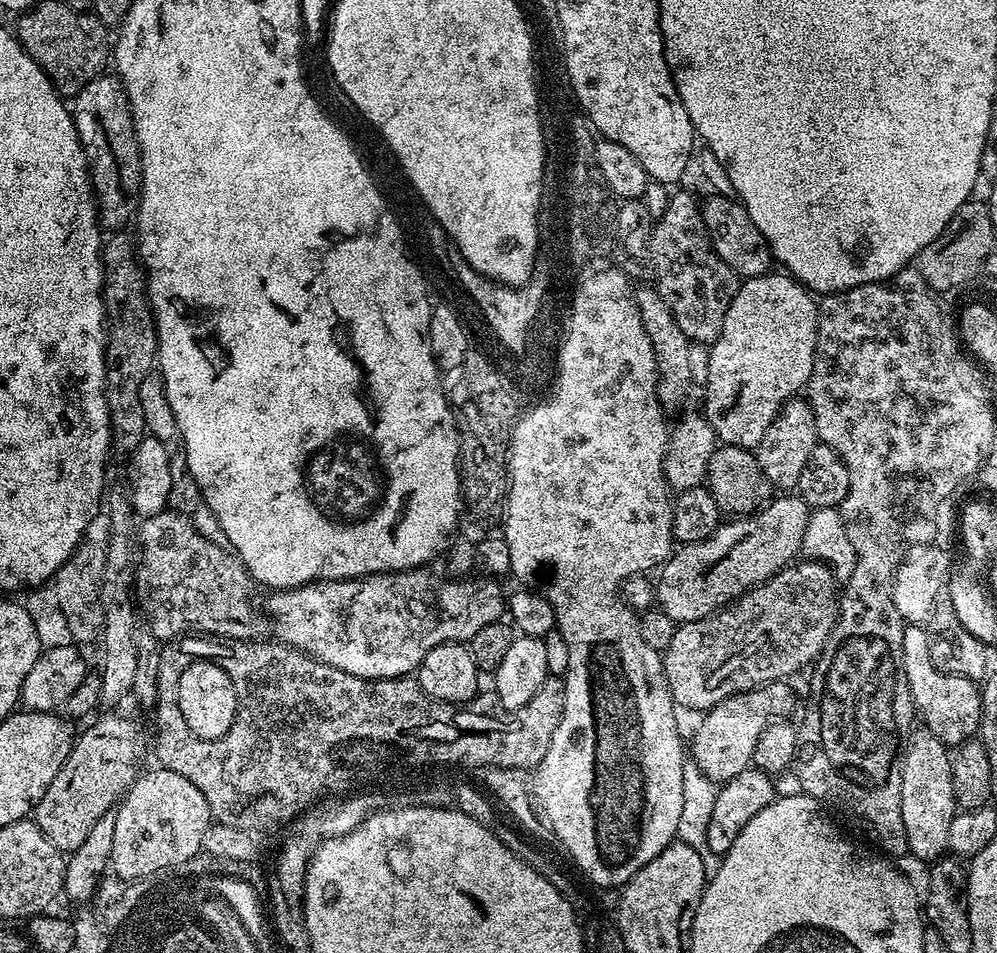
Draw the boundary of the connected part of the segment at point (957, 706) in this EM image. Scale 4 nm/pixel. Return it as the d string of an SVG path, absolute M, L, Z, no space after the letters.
M905 627L902 650L904 651L904 677L908 680L908 695L918 709L918 716L924 719L923 727L935 734L943 744L949 746L959 746L973 739L980 731L981 689L978 687L977 681L967 680L949 672L939 672L932 665L932 659L928 653L928 633L923 627Z

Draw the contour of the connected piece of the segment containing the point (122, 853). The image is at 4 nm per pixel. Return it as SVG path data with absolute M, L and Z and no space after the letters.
M153 767L153 772L141 771L136 781L124 793L115 809L114 818L114 846L110 868L122 880L127 876L148 876L158 870L176 869L180 863L198 855L204 846L204 836L213 823L212 811L202 798L202 792L190 778L182 778L182 774L174 774L169 768Z

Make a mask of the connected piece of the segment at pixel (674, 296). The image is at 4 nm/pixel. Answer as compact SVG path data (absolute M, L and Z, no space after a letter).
M675 191L671 193L666 214L661 220L653 223L652 237L648 240L648 254L651 271L656 271L654 287L670 306L674 322L678 322L682 334L686 334L686 338L693 344L711 346L718 338L718 334L722 334L726 310L730 310L730 302L736 296L738 277L730 270L730 266L726 266L726 262L722 262L722 258L718 258L718 254L712 248L704 220L700 216L698 200L690 193Z

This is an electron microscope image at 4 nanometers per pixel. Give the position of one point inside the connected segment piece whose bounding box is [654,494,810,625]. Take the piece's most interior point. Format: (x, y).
(696, 580)

